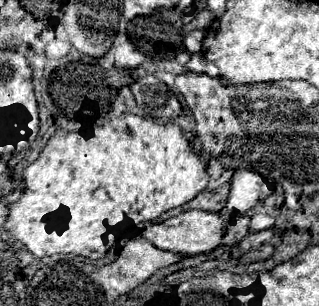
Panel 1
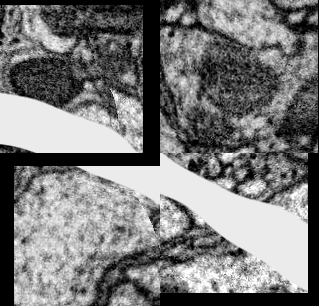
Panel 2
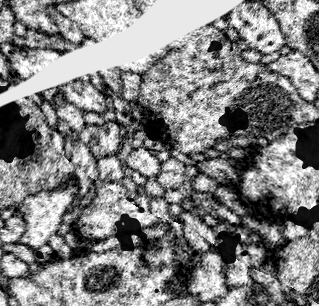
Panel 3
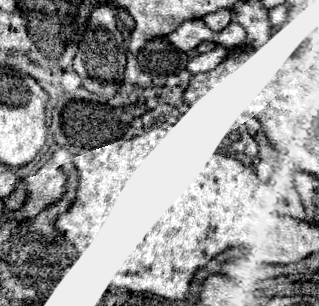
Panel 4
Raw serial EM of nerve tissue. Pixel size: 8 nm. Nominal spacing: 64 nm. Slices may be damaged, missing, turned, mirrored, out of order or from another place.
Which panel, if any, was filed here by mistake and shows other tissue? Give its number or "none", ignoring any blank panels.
3

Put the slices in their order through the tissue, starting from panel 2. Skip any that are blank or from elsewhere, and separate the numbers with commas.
2, 1, 4

